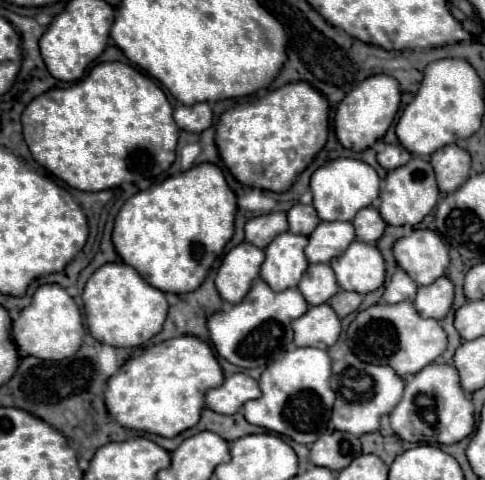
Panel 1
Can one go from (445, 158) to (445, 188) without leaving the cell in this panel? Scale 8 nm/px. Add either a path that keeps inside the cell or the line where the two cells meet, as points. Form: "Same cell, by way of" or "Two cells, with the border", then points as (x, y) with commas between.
Same cell, by way of (440, 170)

